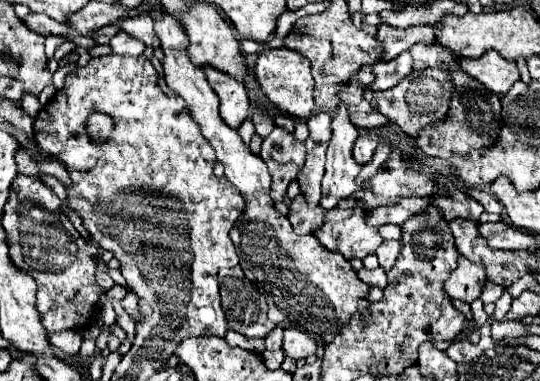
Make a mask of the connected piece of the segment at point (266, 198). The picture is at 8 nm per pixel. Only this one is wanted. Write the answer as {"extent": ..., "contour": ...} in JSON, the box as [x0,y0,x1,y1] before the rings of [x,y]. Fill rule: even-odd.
{"extent":[154,16,368,346],"contour":[[[166,16],[160,22],[154,22],[154,30],[162,42],[164,52],[164,78],[170,90],[174,90],[186,102],[186,110],[190,118],[200,126],[202,136],[216,150],[216,160],[224,164],[224,176],[240,190],[246,210],[242,220],[232,228],[232,242],[236,246],[240,268],[252,280],[252,284],[266,296],[268,300],[268,316],[282,328],[306,328],[316,340],[318,346],[326,346],[340,332],[342,324],[354,316],[366,316],[368,302],[364,296],[368,294],[368,284],[360,282],[350,262],[336,252],[326,252],[326,248],[318,246],[318,240],[312,236],[298,236],[286,216],[280,216],[270,198],[270,172],[262,158],[250,152],[250,148],[242,142],[238,130],[230,128],[218,114],[218,96],[210,88],[206,74],[200,66],[194,66],[186,56],[186,36],[182,36],[182,28],[178,28],[178,20],[174,16]]]}

